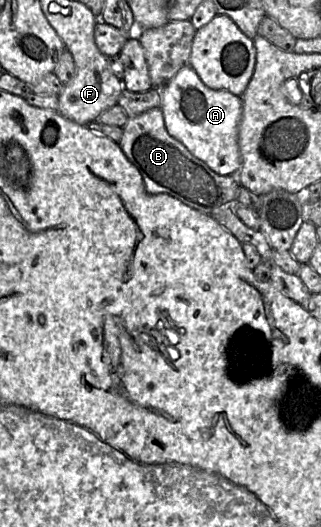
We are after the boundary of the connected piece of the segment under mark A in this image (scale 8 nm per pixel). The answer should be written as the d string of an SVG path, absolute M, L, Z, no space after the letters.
M190 66L180 69L161 91L161 111L167 132L181 142L196 158L219 175L236 175L241 167L238 128L242 115L242 99L225 90L213 90L204 85Z

